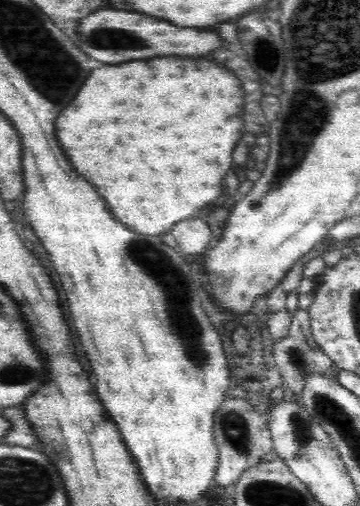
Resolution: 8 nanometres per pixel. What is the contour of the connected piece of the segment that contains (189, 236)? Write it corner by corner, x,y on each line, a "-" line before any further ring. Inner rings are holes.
198,218
178,222
178,226
174,226
171,233
177,240
178,250
184,256
198,254
198,258
200,258
200,255
205,253
214,242
210,225
204,220
198,220

